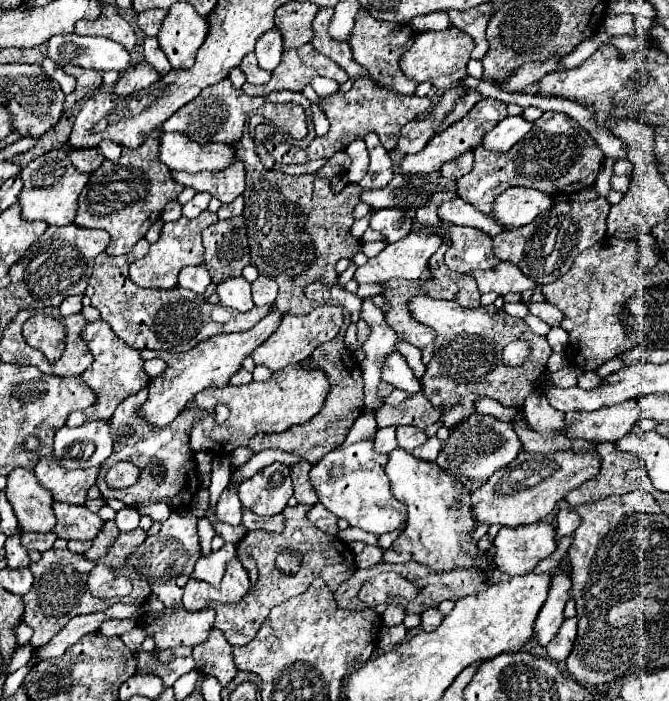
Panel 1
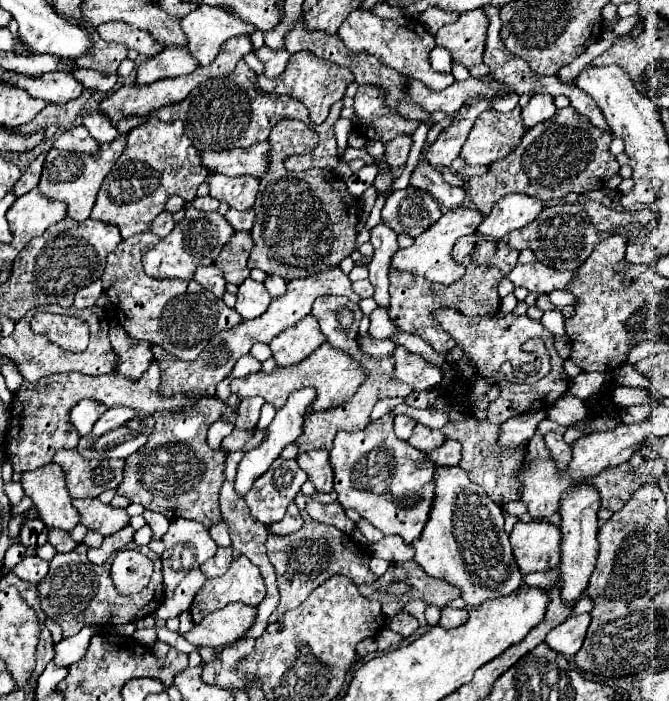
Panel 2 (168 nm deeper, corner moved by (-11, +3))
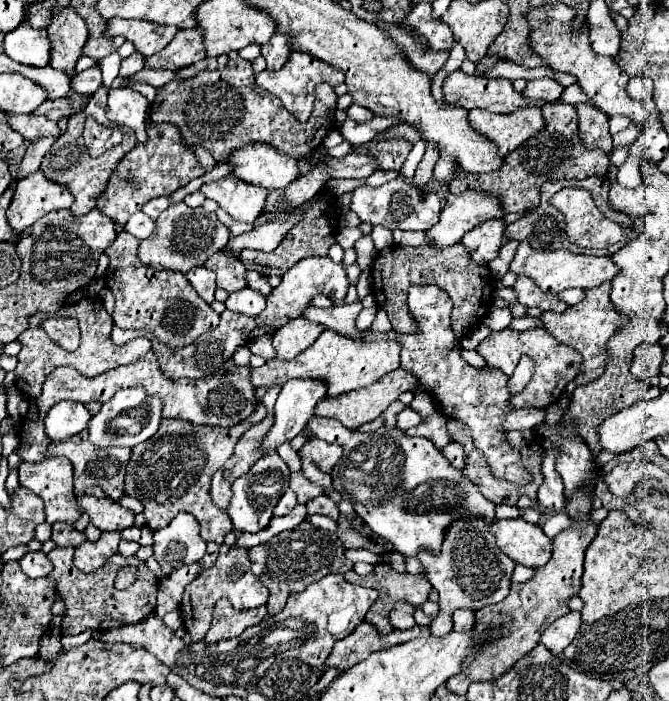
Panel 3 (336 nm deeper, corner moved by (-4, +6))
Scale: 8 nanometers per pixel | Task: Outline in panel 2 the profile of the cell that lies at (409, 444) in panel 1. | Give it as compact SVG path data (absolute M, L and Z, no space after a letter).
M416 425L408 443L412 447L416 447L418 451L424 451L424 453L430 453L432 449L440 447L442 443L446 441L444 433L438 431L438 429L430 429L430 427L424 427L424 425Z

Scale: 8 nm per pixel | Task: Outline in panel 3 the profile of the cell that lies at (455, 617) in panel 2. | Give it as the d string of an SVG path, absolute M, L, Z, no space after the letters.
M457 610L453 614L453 628L457 632L469 632L475 626L475 612L473 610Z

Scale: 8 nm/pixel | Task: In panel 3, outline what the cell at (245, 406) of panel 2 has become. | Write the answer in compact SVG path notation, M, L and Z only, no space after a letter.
M259 404L257 410L233 428L217 428L217 426L195 426L185 420L169 420L161 422L159 432L133 448L131 460L127 464L125 476L125 492L145 506L145 518L149 528L159 530L165 528L179 512L189 512L201 524L201 538L207 542L221 544L225 534L233 528L225 510L217 508L209 498L211 478L213 474L231 458L235 444L241 434L249 430L249 426L261 422L265 418L265 406Z

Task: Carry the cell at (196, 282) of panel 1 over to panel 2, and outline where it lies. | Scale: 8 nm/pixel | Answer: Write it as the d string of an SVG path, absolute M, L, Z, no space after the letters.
M216 265L196 269L196 273L194 273L194 281L200 283L202 287L210 289L216 297L222 297L224 291L226 291L226 281L224 281L220 269L216 269Z

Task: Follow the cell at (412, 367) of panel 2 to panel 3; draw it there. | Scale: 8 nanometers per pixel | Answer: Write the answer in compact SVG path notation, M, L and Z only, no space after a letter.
M413 284L409 286L407 290L407 308L409 308L409 314L417 320L419 324L419 332L417 334L399 334L395 330L391 332L383 332L383 334L375 334L371 330L364 332L367 340L379 340L379 338L387 338L387 340L399 340L403 350L401 350L401 368L403 370L409 370L413 372L413 376L425 386L425 390L433 396L433 400L439 406L439 410L443 410L443 414L447 414L449 418L457 418L461 420L463 424L467 424L471 428L471 434L473 434L473 440L475 440L475 446L479 450L483 450L493 474L497 474L497 478L503 478L503 480L509 480L513 484L519 484L519 486L525 486L531 482L531 474L525 470L523 462L521 462L521 452L517 448L513 448L511 444L507 444L507 438L505 434L509 430L523 430L523 428L535 428L537 424L545 422L545 410L539 410L539 408L511 408L509 402L511 402L511 394L507 390L507 382L509 378L501 372L501 370L477 370L473 366L469 366L463 358L461 358L461 344L459 344L459 338L455 336L455 332L451 330L451 298L447 296L445 290L441 290L439 286L419 286L419 284Z

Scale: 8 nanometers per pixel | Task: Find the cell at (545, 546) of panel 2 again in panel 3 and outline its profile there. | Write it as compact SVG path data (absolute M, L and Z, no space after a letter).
M523 518L495 520L493 534L497 534L497 546L501 552L517 564L539 568L551 560L553 542L537 524L529 524Z

